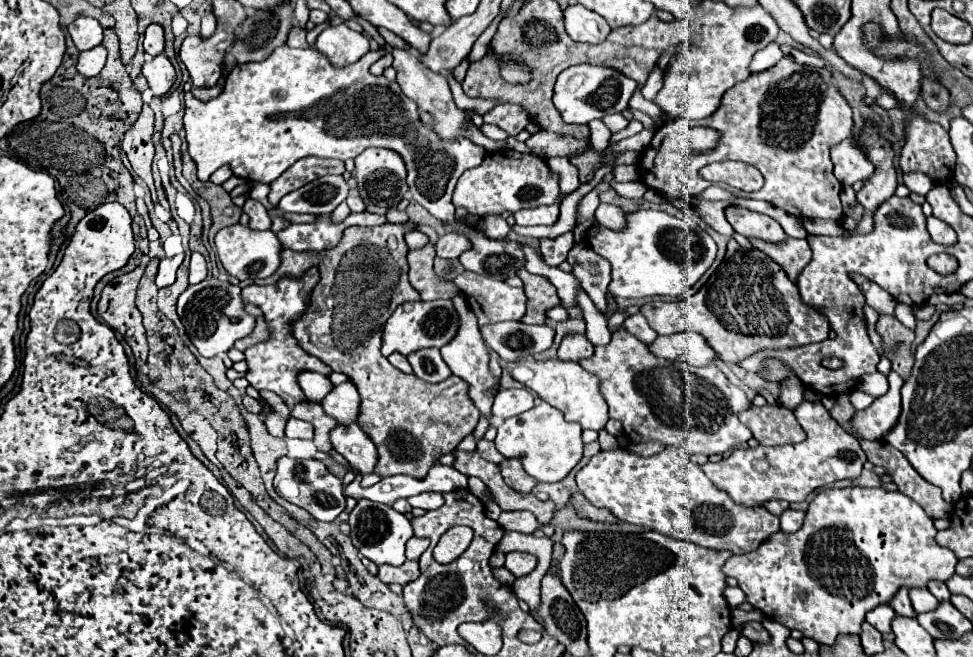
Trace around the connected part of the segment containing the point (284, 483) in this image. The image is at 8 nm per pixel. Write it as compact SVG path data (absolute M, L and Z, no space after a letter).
M290 457L278 459L278 473L274 477L274 489L280 497L306 509L318 521L334 521L346 507L342 481L336 475L332 475L322 461L316 461L316 459L304 459L304 461L296 461Z

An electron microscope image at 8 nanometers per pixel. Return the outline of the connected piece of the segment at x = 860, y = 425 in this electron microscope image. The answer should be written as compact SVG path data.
M890 371L888 373L888 393L878 397L868 409L858 411L854 417L854 427L858 429L860 437L876 441L880 439L884 433L888 433L900 415L900 387L904 383L904 379L896 373Z

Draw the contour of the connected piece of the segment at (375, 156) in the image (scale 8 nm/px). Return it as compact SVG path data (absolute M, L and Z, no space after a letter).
M366 149L356 157L356 181L366 205L396 207L406 191L406 167L390 149Z

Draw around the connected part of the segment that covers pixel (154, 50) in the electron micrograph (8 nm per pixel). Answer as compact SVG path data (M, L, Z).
M156 23L148 25L146 35L144 35L144 51L154 55L160 55L164 51L164 29Z

